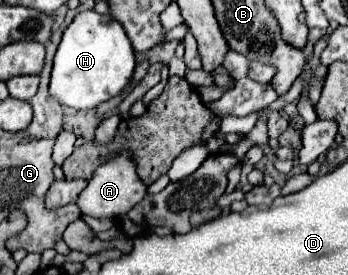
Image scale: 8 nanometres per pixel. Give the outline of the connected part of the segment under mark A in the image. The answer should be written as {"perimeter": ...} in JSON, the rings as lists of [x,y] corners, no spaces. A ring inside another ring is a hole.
{"perimeter":[[[120,152],[118,156],[110,158],[106,164],[100,164],[94,170],[94,176],[88,180],[88,186],[78,196],[76,206],[83,214],[94,218],[114,218],[114,216],[126,214],[144,196],[146,196],[146,184],[142,184],[140,176],[136,174],[134,158],[128,152]]]}

